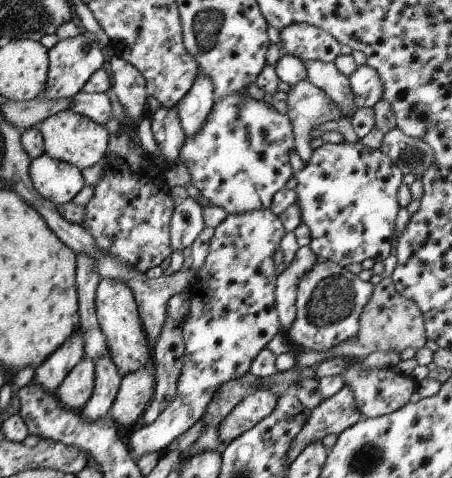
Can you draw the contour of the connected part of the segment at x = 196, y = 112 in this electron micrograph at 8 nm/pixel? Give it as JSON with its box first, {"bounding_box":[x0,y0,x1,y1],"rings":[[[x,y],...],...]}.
{"bounding_box":[177,70,216,137],"rings":[[[199,70],[190,90],[177,104],[181,127],[187,137],[199,133],[207,121],[216,99],[214,89],[212,79]]]}

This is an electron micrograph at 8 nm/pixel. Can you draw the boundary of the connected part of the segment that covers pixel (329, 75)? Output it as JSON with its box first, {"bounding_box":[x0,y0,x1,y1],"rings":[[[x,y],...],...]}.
{"bounding_box":[303,61,358,118],"rings":[[[310,61],[303,64],[305,77],[337,104],[344,117],[352,118],[358,108],[353,99],[349,78],[336,68],[334,62]]]}

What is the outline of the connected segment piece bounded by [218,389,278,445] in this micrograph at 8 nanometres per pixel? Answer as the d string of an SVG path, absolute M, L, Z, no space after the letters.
M262 389L246 395L220 423L218 436L222 444L231 443L266 418L277 405L278 397Z

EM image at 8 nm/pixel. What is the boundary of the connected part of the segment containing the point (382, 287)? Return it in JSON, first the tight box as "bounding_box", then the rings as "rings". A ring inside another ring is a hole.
{"bounding_box":[328,277,427,357],"rings":[[[383,277],[374,286],[372,296],[368,304],[363,308],[359,316],[359,329],[354,338],[345,340],[328,350],[332,357],[367,357],[376,351],[396,351],[399,355],[405,348],[413,348],[417,351],[424,347],[427,340],[425,322],[422,311],[414,301],[405,299],[398,294],[391,277]]]}

